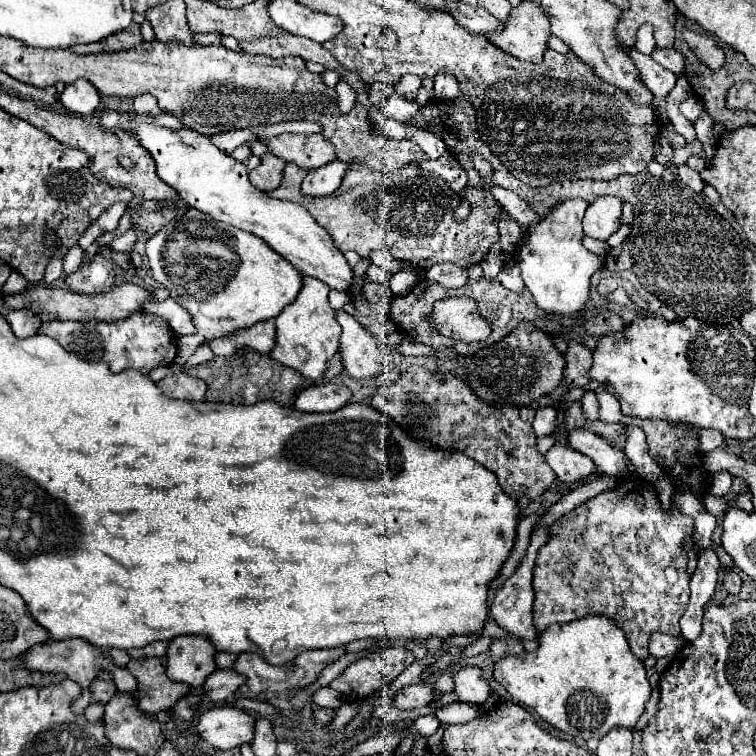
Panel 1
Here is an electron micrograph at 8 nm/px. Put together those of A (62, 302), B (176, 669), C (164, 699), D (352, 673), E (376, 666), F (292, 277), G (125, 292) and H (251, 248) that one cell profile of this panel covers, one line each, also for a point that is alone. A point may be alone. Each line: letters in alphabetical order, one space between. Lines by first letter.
A G
B
C
D E
F H

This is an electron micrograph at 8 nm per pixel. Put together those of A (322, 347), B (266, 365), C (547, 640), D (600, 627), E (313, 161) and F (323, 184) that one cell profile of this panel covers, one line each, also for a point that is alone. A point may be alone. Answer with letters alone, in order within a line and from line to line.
A
B
C D
E
F

